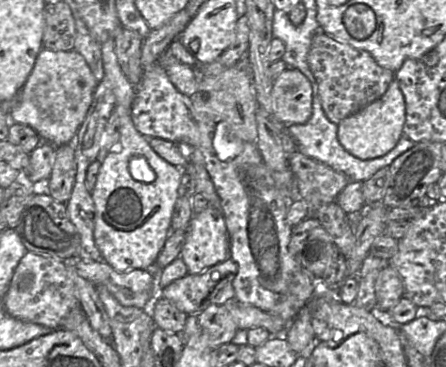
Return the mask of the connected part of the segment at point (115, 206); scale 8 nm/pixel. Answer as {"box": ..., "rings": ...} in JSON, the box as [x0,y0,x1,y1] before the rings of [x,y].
{"box":[91,38,183,271],"rings":[[[109,38],[101,44],[101,52],[104,73],[110,80],[115,95],[114,112],[120,118],[120,136],[111,151],[102,155],[96,183],[91,191],[94,204],[93,239],[102,256],[102,260],[116,271],[147,270],[153,267],[166,238],[171,232],[173,207],[183,170],[161,158],[150,146],[148,138],[135,128],[131,115],[136,87],[130,83],[119,65],[115,53],[114,38]]]}

